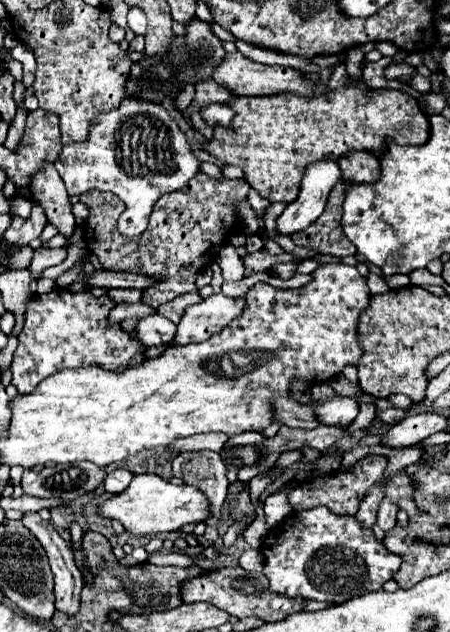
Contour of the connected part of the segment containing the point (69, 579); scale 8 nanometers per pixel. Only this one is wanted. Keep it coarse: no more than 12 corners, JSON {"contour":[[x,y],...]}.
{"contour":[[26,513],[22,523],[38,537],[54,573],[56,611],[76,615],[82,575],[72,549],[42,521]]}

